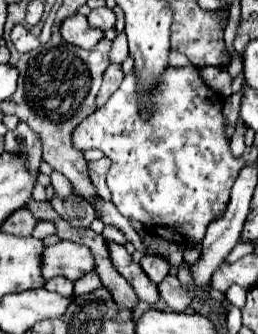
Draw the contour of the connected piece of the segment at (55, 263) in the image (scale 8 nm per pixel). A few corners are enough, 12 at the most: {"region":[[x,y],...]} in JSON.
{"region":[[86,245],[46,247],[42,273],[76,281],[96,269]]}

